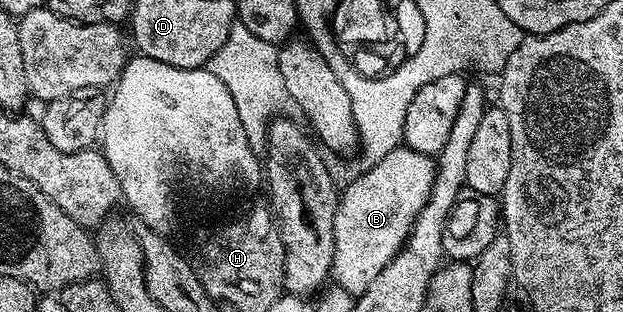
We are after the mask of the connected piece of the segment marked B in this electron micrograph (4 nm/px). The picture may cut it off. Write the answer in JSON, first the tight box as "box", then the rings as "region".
{"box":[331,146,436,296],"region":[[[400,146],[385,154],[385,158],[381,158],[376,164],[363,170],[367,172],[361,173],[344,192],[342,189],[333,218],[335,253],[331,263],[331,276],[334,283],[349,290],[351,296],[360,296],[362,292],[369,290],[369,282],[373,282],[373,278],[377,278],[377,274],[381,274],[381,270],[389,266],[391,259],[402,250],[407,235],[433,190],[435,165],[436,161],[432,157],[414,152],[412,148]]]}

